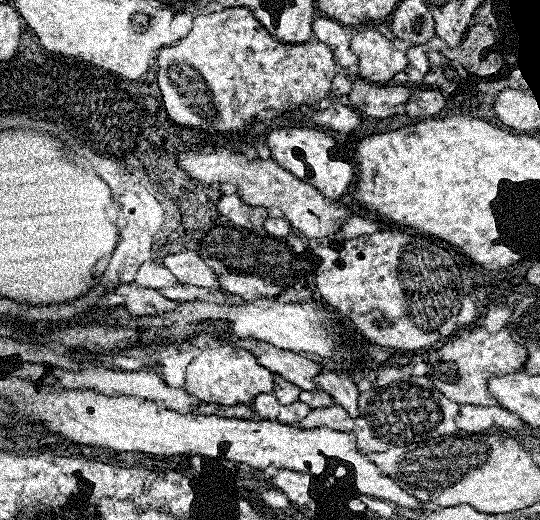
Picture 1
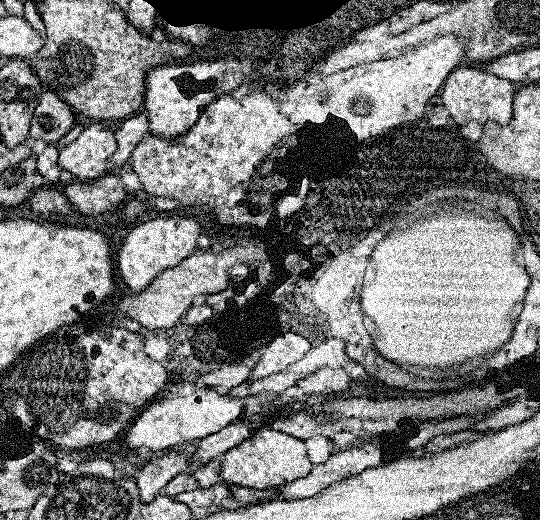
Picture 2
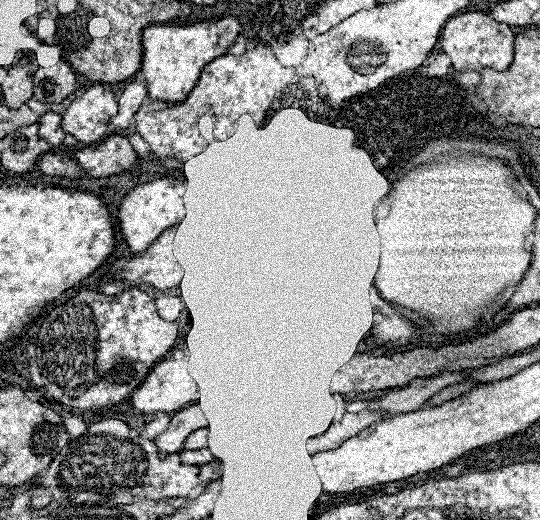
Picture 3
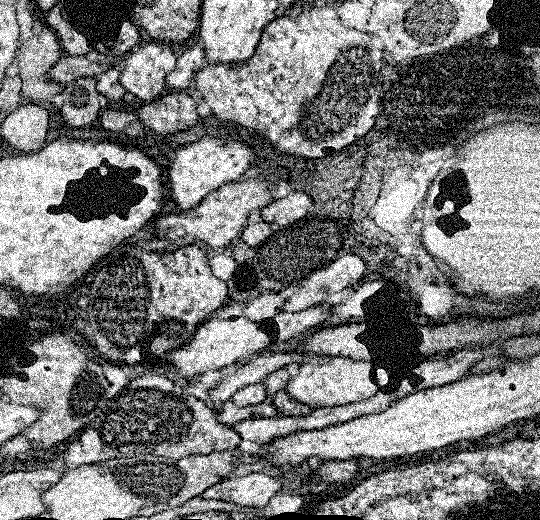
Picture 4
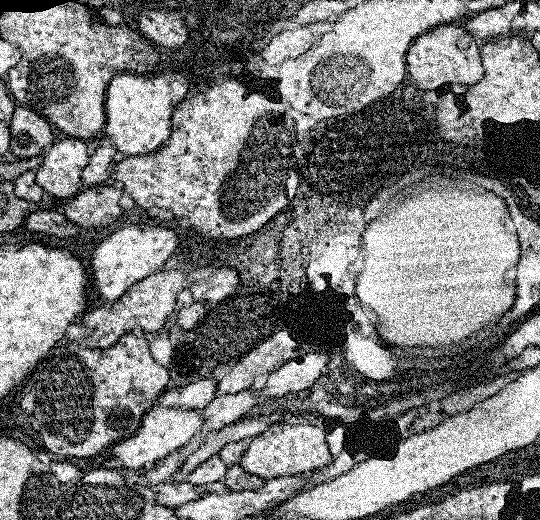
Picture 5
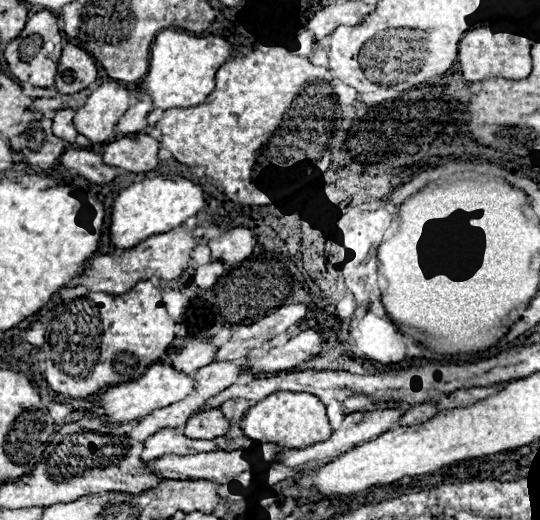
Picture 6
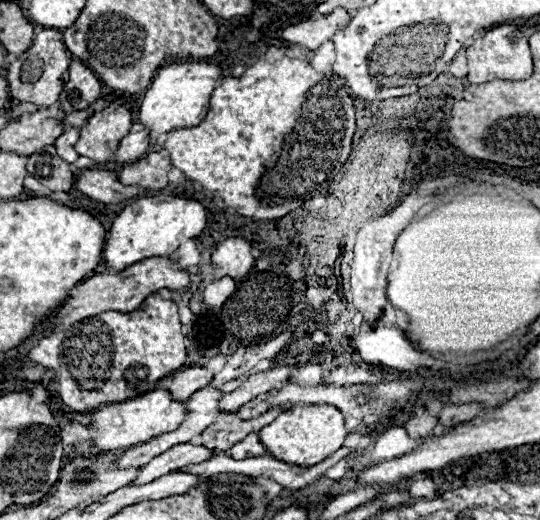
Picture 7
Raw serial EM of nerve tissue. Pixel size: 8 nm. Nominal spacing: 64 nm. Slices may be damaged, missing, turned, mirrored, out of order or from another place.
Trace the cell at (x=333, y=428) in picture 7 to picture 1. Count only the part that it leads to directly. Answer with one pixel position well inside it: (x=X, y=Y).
(x=226, y=375)

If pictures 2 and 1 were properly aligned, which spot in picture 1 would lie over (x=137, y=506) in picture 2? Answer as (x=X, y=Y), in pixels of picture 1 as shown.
(x=358, y=414)

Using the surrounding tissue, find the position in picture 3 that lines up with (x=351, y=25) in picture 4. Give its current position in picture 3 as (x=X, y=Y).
(x=289, y=63)

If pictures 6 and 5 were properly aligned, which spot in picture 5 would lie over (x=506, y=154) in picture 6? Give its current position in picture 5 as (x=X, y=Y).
(x=469, y=158)

